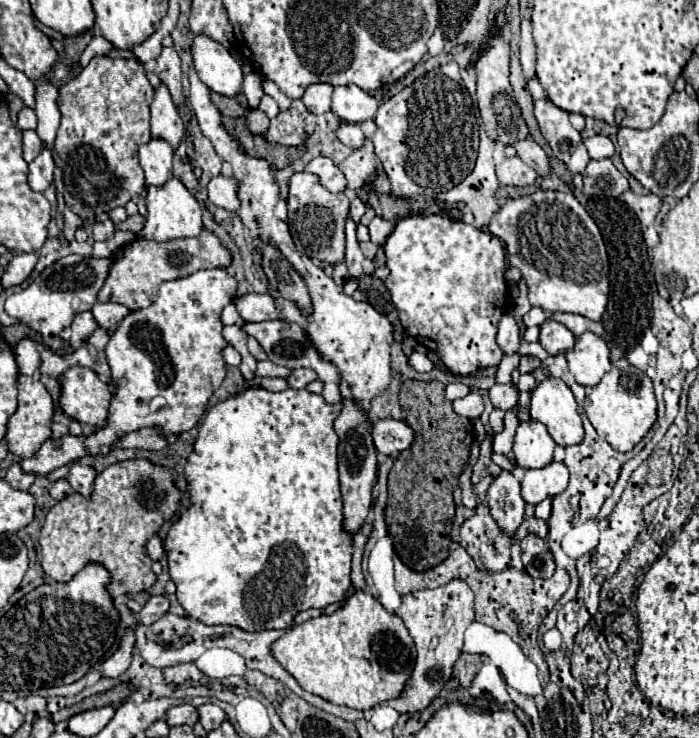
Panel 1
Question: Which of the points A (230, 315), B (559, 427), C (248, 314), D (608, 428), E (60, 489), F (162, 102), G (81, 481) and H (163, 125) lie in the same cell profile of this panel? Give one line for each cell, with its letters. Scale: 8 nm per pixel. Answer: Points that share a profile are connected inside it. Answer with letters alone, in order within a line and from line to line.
A
B
C
D
E
F H
G

